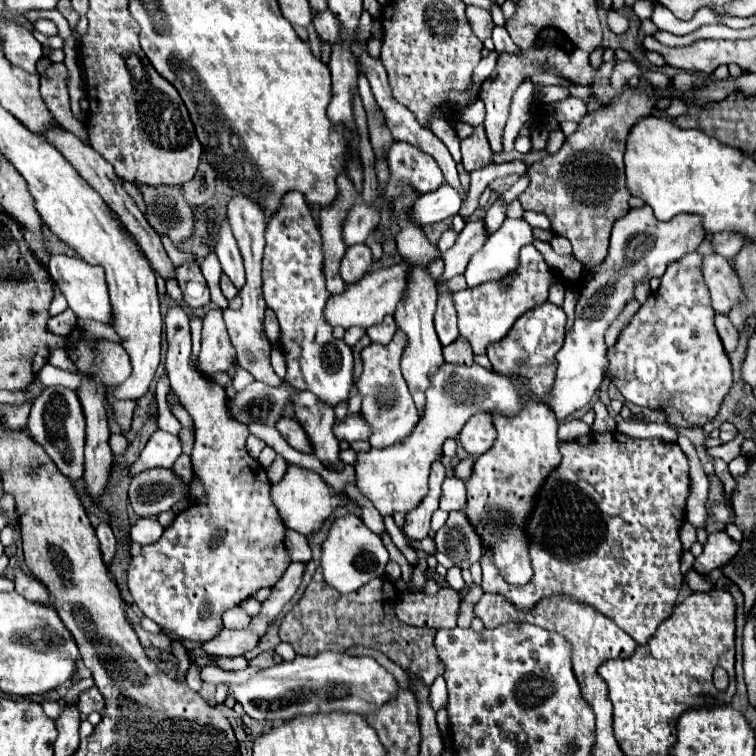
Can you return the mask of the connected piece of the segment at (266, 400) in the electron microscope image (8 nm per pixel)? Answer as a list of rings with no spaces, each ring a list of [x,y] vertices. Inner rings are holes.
[[[252,382],[236,396],[228,398],[230,416],[242,424],[270,424],[274,426],[276,420],[282,416],[282,406],[290,402],[294,388],[284,384],[278,388],[266,386],[262,382]]]

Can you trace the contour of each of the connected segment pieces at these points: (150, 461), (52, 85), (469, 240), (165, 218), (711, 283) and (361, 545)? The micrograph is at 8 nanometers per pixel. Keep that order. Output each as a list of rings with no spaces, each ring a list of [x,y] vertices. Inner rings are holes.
[[[158,430],[148,440],[140,458],[130,466],[130,476],[136,476],[150,468],[170,468],[180,454],[182,454],[182,448],[180,448],[178,436]]]
[[[52,64],[40,78],[40,94],[44,102],[48,104],[48,110],[58,118],[64,130],[76,134],[84,144],[88,142],[88,132],[82,122],[78,122],[70,110],[70,98],[66,88],[66,66],[64,64]]]
[[[470,220],[466,222],[464,230],[458,234],[454,246],[446,252],[442,252],[444,258],[444,278],[440,278],[440,282],[446,282],[458,274],[464,274],[470,258],[484,246],[484,242],[488,240],[486,232],[484,232],[484,222],[480,220]]]
[[[134,182],[146,204],[146,220],[174,244],[184,242],[194,232],[194,210],[186,202],[182,186],[144,186]]]
[[[718,254],[704,258],[704,280],[710,290],[712,308],[716,314],[726,314],[732,310],[732,306],[746,302],[746,292],[730,266],[730,262]]]
[[[348,514],[332,524],[330,534],[322,544],[322,574],[332,588],[336,588],[342,594],[354,592],[372,578],[384,578],[386,564],[388,550],[384,548],[382,540],[372,530],[368,530],[358,516]]]

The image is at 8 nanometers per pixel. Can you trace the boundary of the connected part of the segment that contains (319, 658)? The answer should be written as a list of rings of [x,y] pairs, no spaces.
[[[324,650],[316,656],[296,656],[292,662],[260,670],[244,684],[226,684],[226,688],[228,696],[242,704],[250,718],[282,724],[292,718],[318,712],[366,714],[378,710],[396,694],[398,682],[374,658]]]

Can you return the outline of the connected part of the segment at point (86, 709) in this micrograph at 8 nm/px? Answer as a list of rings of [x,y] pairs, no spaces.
[[[96,686],[84,690],[84,692],[78,696],[78,710],[80,710],[82,714],[102,712],[102,710],[104,710],[104,698],[102,698],[102,694],[98,692]]]

